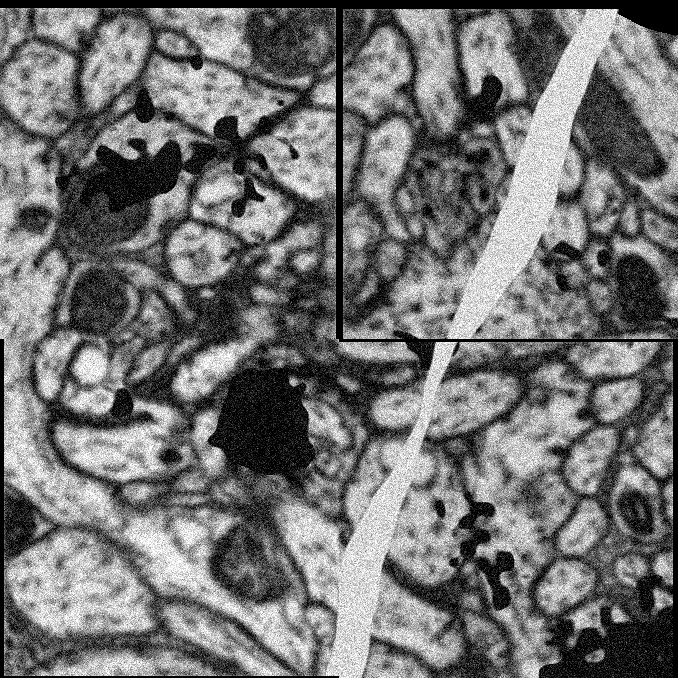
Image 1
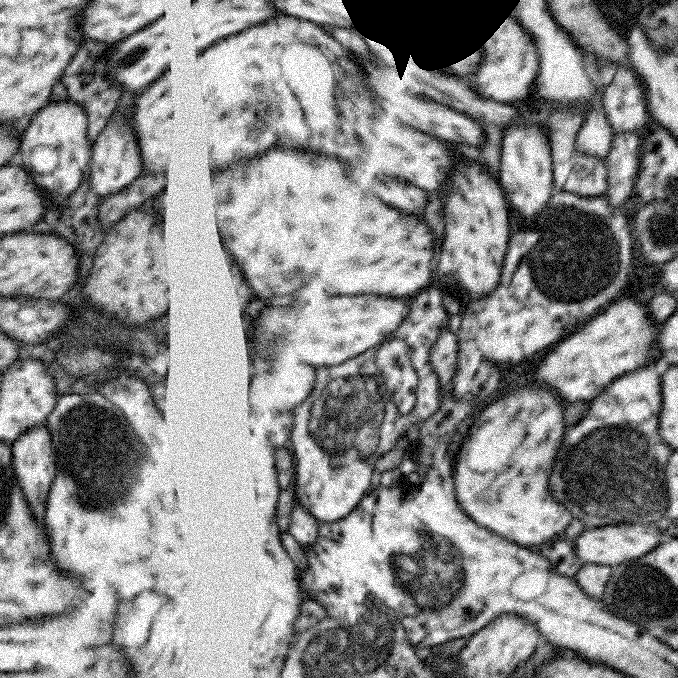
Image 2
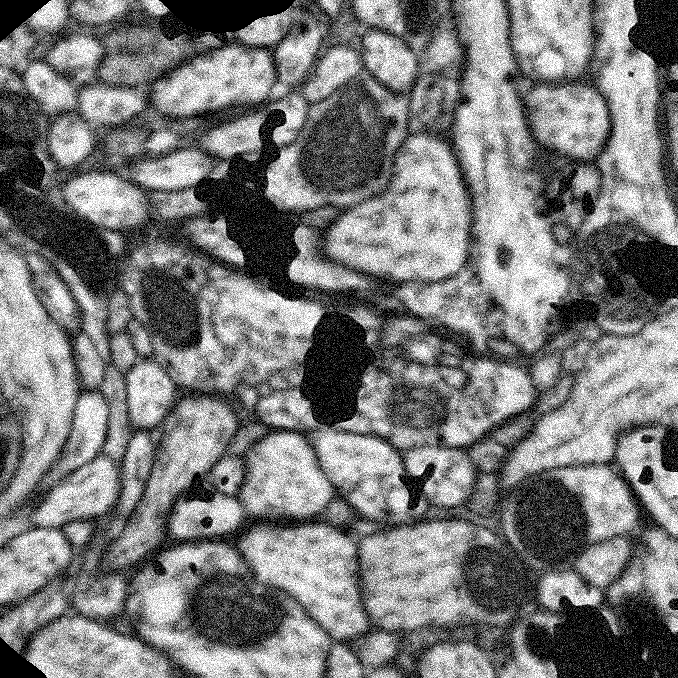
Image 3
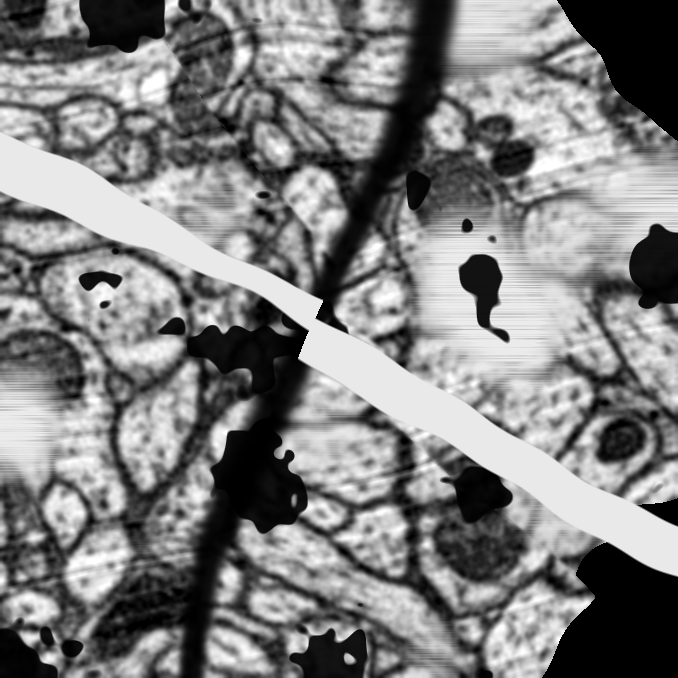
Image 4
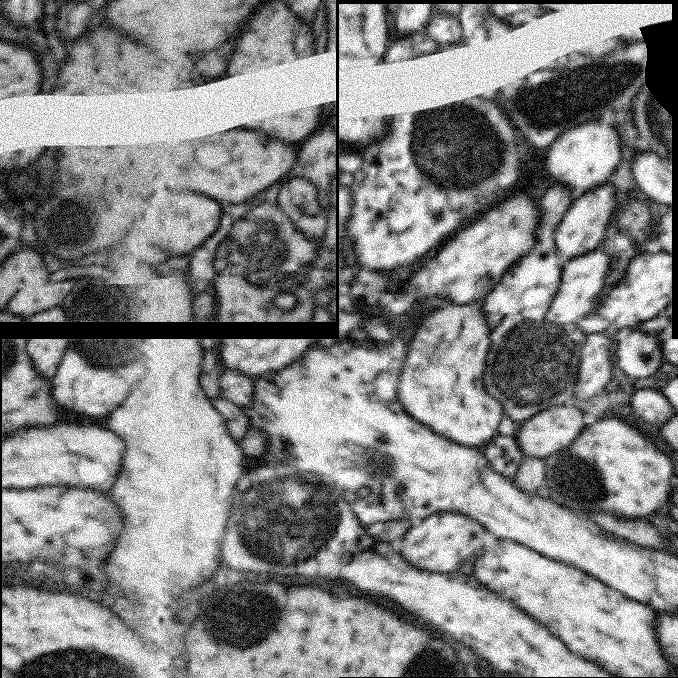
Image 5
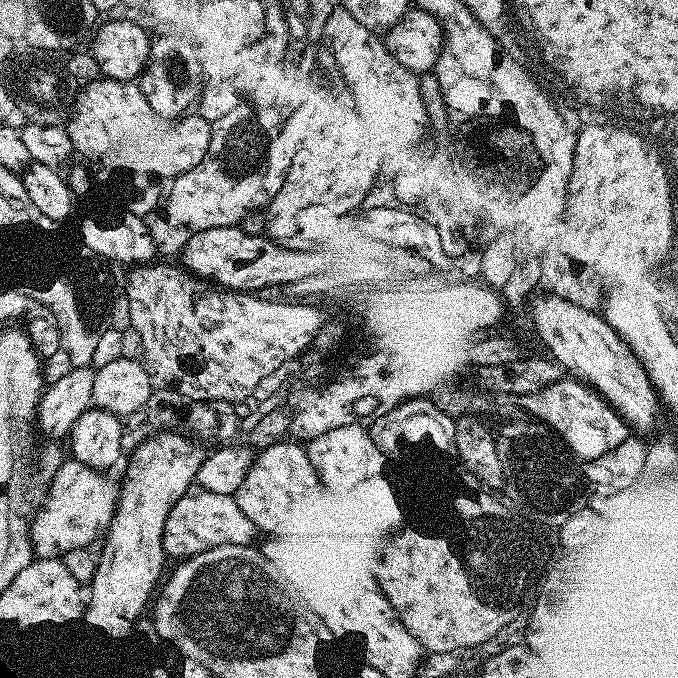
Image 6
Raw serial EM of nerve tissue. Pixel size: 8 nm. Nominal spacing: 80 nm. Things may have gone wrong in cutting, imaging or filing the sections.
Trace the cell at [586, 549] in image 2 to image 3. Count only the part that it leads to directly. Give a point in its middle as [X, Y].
[390, 59]

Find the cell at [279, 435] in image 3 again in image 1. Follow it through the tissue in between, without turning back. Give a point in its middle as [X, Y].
[311, 150]

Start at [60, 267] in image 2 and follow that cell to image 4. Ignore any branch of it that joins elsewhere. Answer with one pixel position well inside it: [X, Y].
[560, 235]

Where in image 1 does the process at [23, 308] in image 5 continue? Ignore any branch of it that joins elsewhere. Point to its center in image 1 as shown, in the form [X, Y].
[51, 272]

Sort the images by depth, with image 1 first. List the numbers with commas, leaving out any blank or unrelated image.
1, 6, 4, 3, 5, 2

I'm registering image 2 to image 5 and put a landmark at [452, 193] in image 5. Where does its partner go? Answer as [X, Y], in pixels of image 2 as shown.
[560, 305]

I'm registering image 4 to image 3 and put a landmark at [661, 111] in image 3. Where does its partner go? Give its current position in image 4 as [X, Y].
[86, 58]

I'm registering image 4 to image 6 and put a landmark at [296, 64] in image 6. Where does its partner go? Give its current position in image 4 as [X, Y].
[15, 269]

